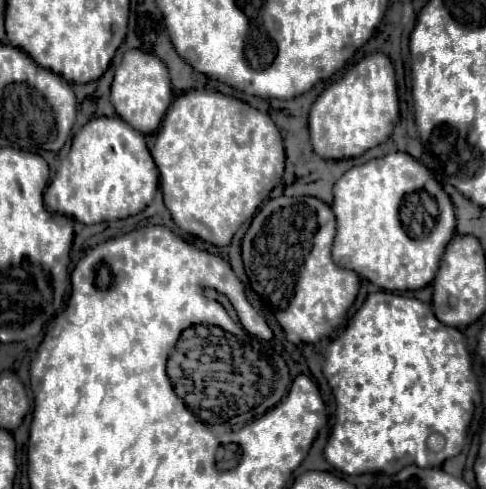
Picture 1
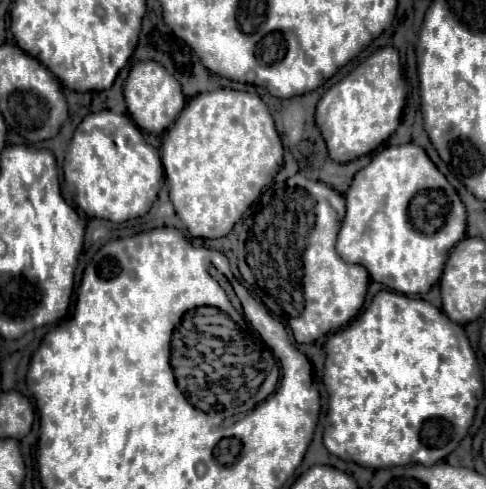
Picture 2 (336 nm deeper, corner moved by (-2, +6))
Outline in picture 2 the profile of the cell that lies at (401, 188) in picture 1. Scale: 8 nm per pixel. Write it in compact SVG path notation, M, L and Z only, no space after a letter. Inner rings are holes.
M402 144L380 150L372 162L354 176L350 190L346 192L346 218L338 234L336 252L348 264L362 264L374 282L388 284L388 288L402 294L424 294L440 280L450 250L464 236L466 208L456 190L434 166L424 148Z

